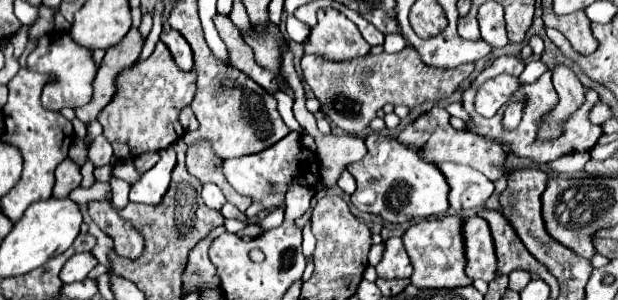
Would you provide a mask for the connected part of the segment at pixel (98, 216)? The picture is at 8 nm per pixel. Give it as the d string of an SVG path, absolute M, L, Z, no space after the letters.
M90 201L88 213L96 221L96 225L114 241L116 253L128 259L138 259L144 249L144 237L130 225L130 221L122 219L118 209L110 201Z

